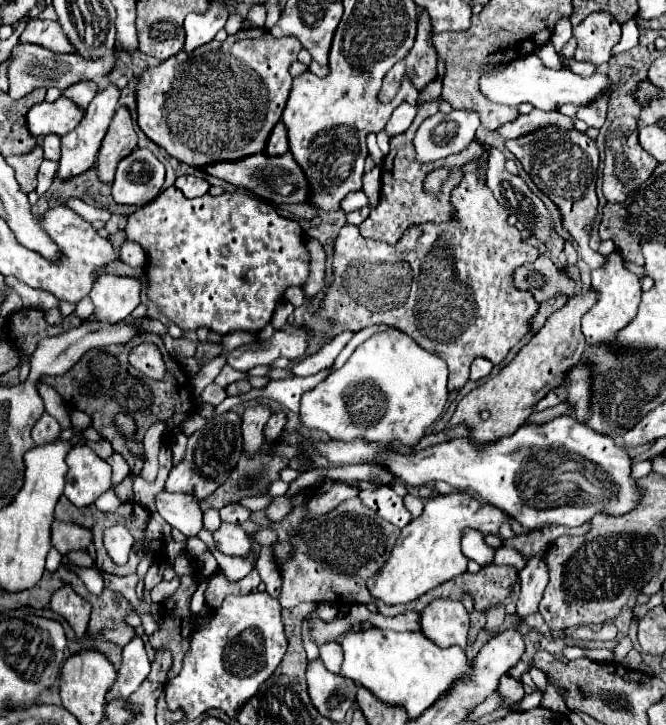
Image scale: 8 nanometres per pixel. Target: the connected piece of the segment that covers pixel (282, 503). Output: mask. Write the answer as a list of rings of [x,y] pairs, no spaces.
[[[279,496],[279,498],[275,498],[275,500],[271,502],[271,506],[269,506],[265,512],[267,512],[267,516],[269,516],[271,520],[281,520],[289,510],[291,510],[291,498]]]

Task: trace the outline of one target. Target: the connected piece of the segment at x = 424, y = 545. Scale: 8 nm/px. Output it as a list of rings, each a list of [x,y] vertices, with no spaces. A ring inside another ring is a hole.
[[[449,494],[435,496],[425,502],[425,510],[419,518],[411,520],[397,538],[389,560],[385,566],[367,580],[367,588],[373,598],[383,600],[385,604],[405,604],[411,602],[435,586],[463,574],[467,570],[467,558],[461,554],[461,532],[465,528],[475,528],[479,532],[497,534],[499,524],[509,520],[505,512],[495,506],[479,504],[469,494]]]

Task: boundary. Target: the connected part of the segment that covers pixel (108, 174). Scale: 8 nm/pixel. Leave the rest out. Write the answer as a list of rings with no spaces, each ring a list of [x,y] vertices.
[[[119,106],[115,110],[111,126],[107,128],[107,134],[105,134],[99,154],[97,154],[97,162],[95,162],[97,178],[105,184],[111,184],[119,160],[125,158],[127,154],[131,154],[135,150],[135,146],[137,146],[137,134],[135,134],[129,110]]]

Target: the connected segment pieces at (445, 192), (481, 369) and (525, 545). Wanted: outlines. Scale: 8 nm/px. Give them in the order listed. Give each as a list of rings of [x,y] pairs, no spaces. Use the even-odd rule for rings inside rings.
[[[435,100],[435,102],[423,102],[419,104],[419,112],[417,112],[417,118],[413,120],[413,124],[399,136],[393,136],[391,138],[391,150],[385,158],[385,164],[383,164],[383,176],[381,176],[381,198],[379,198],[379,204],[371,210],[369,218],[365,222],[359,224],[359,232],[363,238],[371,238],[371,240],[381,240],[381,242],[387,242],[387,244],[397,244],[397,240],[401,238],[401,234],[407,230],[407,226],[411,224],[417,224],[417,222],[445,222],[447,218],[451,218],[449,214],[451,212],[451,206],[447,206],[447,210],[443,212],[439,204],[443,202],[449,202],[449,194],[453,190],[453,186],[461,180],[461,166],[469,160],[479,160],[483,166],[487,166],[487,160],[483,158],[483,154],[487,152],[479,142],[471,142],[471,146],[459,154],[453,154],[451,158],[443,158],[439,162],[433,162],[433,164],[423,164],[415,158],[415,151],[413,146],[413,138],[417,128],[421,126],[423,120],[427,120],[429,116],[433,116],[437,110],[439,110],[439,104],[441,100]],[[437,168],[447,168],[451,170],[451,176],[443,182],[441,186],[441,194],[435,198],[431,192],[427,192],[423,188],[423,182],[427,178],[429,172],[437,170]]]
[[[477,358],[473,364],[471,364],[471,380],[479,380],[479,378],[485,378],[489,376],[493,364],[485,358]]]
[[[585,522],[579,528],[565,528],[565,526],[547,526],[533,534],[521,534],[515,538],[515,550],[523,552],[527,558],[533,558],[541,554],[553,540],[557,540],[563,534],[585,534],[589,530],[589,522]]]

